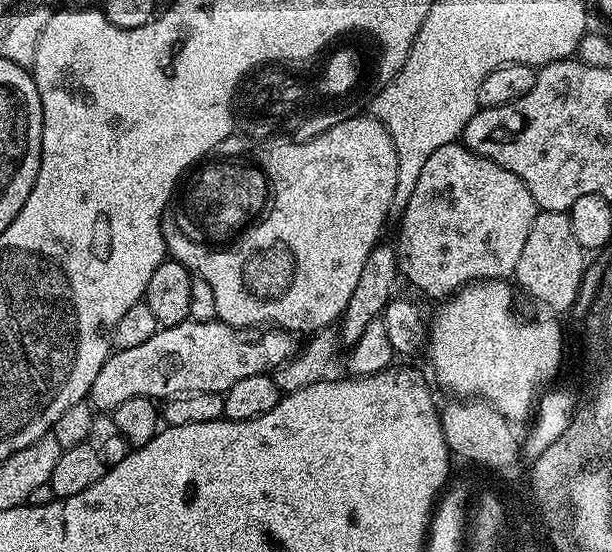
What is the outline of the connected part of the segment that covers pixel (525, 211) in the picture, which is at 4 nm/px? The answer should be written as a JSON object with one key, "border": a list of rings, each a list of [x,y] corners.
{"border":[[[463,143],[438,146],[426,166],[422,166],[422,174],[414,182],[414,194],[410,194],[410,202],[406,202],[406,210],[398,218],[400,229],[394,251],[399,275],[403,279],[405,276],[418,291],[439,298],[446,298],[471,282],[511,277],[537,211],[530,190],[526,190],[518,174],[510,174],[498,162],[479,156]]]}

